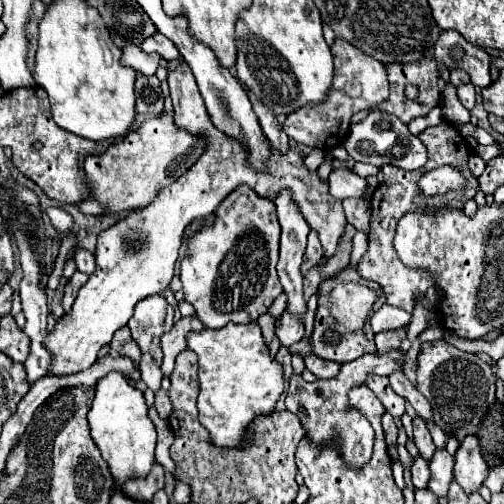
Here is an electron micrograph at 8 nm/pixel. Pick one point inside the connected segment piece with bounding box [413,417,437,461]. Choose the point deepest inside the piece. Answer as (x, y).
(421, 434)

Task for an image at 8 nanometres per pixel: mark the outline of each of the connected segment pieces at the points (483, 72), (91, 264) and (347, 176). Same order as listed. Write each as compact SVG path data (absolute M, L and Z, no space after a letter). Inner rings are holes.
M443 31L435 43L435 59L439 67L447 67L449 71L455 67L463 69L477 87L487 87L492 83L491 55L479 47L473 47L461 33Z
M77 249L75 253L75 263L77 263L77 269L81 273L87 273L91 275L95 271L95 255L89 253L87 249Z
M335 169L329 175L329 193L335 199L347 199L347 197L363 197L367 189L367 181L359 175L355 175L351 169Z

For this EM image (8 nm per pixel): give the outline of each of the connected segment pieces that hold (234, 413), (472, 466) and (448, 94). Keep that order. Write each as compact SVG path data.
M229 323L223 329L203 329L201 333L187 335L187 349L197 355L199 365L199 421L209 431L215 447L245 447L247 433L257 417L267 417L275 411L275 403L283 391L283 369L269 357L267 345L261 337L257 323Z
M467 435L461 441L459 451L455 453L453 475L465 493L479 491L485 477L489 475L489 465L485 463L485 459L481 455L479 439L475 435Z
M447 82L442 93L441 111L445 115L447 121L455 121L459 125L470 122L471 114L463 107L458 99L456 87L451 87L451 83Z

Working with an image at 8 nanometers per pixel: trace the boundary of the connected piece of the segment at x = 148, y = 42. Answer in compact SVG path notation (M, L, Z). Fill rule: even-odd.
M155 33L151 37L147 37L143 43L141 43L141 49L145 53L157 53L161 55L165 61L173 61L173 59L179 59L179 51L175 47L173 41L169 41L165 35L161 33Z

